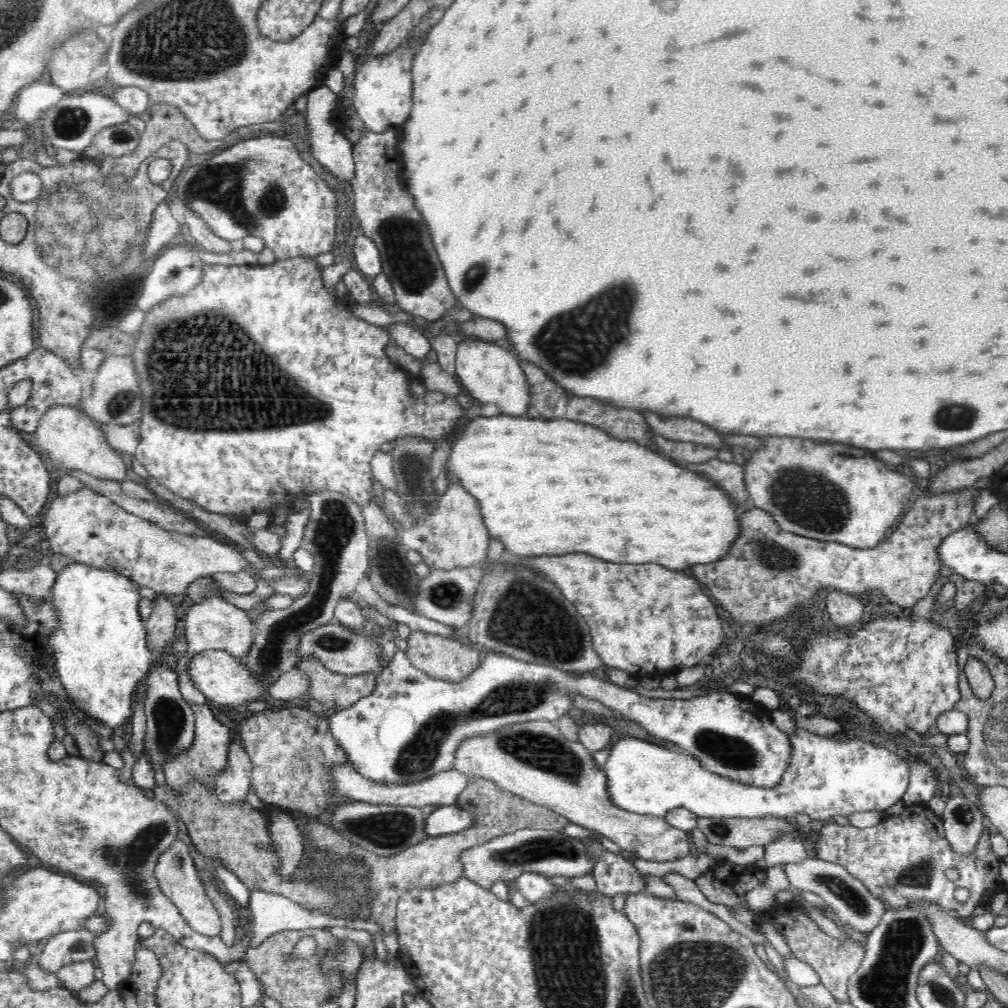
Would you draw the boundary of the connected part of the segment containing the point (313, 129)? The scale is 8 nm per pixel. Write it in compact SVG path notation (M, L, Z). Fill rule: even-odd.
M320 84L307 93L307 108L305 115L306 136L308 136L308 152L342 182L351 184L354 178L353 146L348 137L338 129L338 125L332 121L332 114L336 108L338 95L324 84Z

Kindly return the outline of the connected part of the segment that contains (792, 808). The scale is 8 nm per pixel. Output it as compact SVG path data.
M804 728L797 729L788 738L793 750L789 765L782 773L781 783L770 788L756 787L714 774L706 770L696 757L672 752L640 738L622 738L620 742L615 740L603 768L609 799L622 810L655 817L664 817L670 810L682 808L702 818L790 818L796 814L806 814L811 820L828 820L858 812L884 811L900 801L907 791L910 776L908 764L887 743L883 746L864 738L849 738L843 732L839 736L824 736Z

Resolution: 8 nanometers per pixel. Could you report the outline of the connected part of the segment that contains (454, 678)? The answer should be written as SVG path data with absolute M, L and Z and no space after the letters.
M412 631L407 638L405 653L412 666L431 676L431 678L440 678L448 682L462 682L481 665L480 661L483 659L484 652L480 652L482 654L480 656L478 650L474 650L474 648L479 647L473 644L467 646L460 641L439 634Z

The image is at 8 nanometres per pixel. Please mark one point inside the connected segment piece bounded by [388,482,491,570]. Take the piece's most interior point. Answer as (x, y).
(454, 536)

